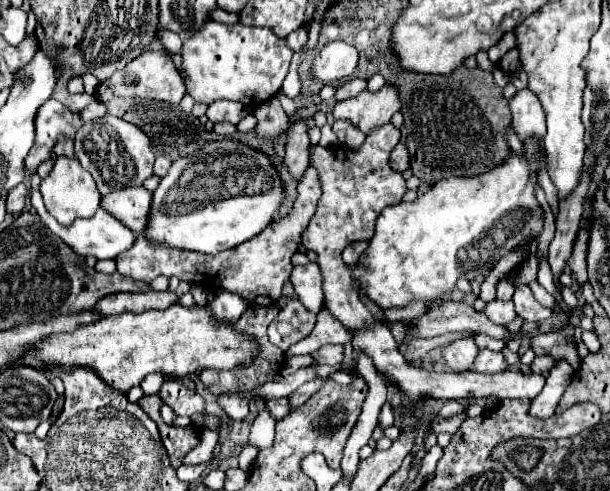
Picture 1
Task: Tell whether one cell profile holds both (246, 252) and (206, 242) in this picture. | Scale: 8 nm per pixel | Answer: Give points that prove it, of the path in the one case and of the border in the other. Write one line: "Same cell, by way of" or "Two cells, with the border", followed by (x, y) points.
Two cells, with the border (167, 245), (177, 249), (214, 255), (241, 245), (245, 241), (250, 241), (253, 237), (259, 235), (263, 229), (268, 228), (272, 222)

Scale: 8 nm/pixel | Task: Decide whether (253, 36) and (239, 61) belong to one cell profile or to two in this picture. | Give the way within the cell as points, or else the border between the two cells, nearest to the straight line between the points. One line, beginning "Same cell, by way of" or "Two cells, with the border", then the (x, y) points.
Same cell, by way of (245, 50)

